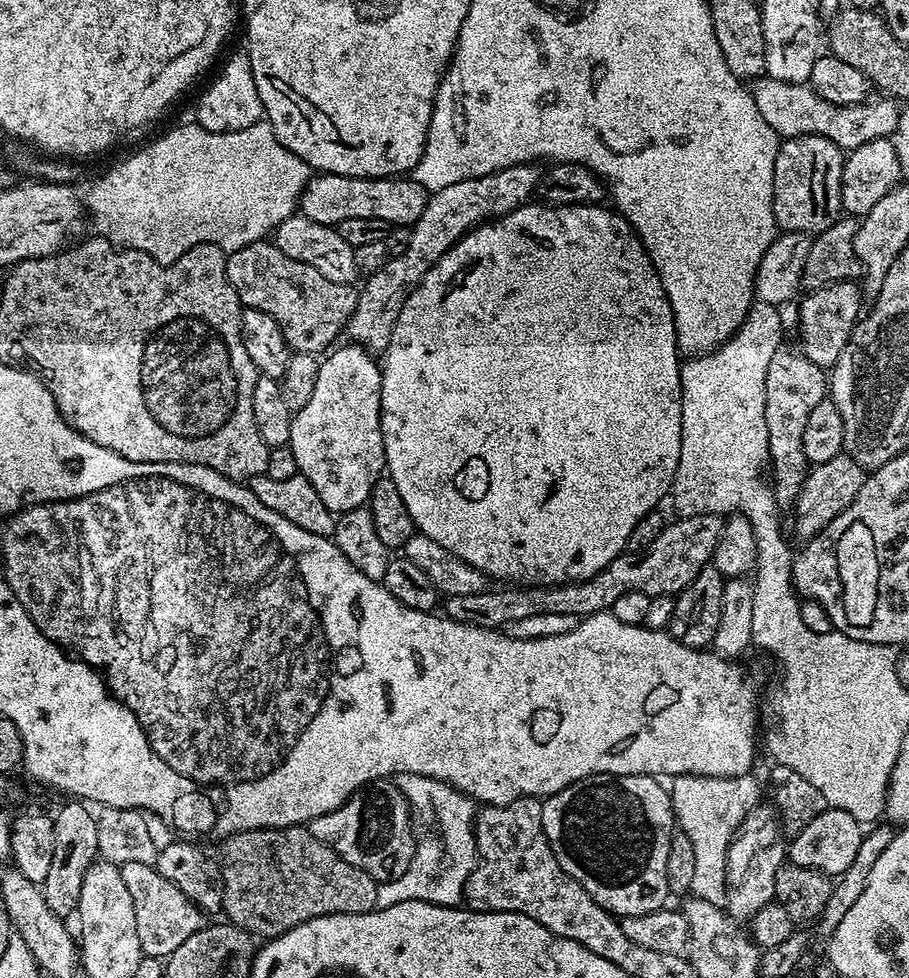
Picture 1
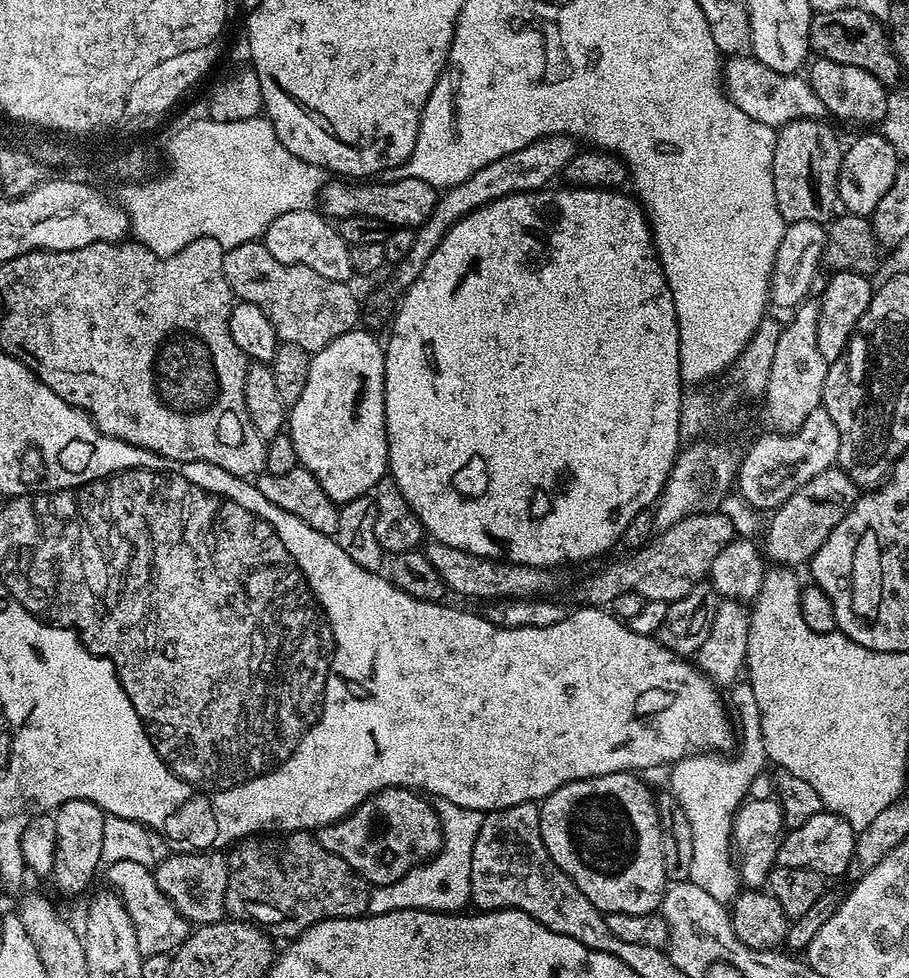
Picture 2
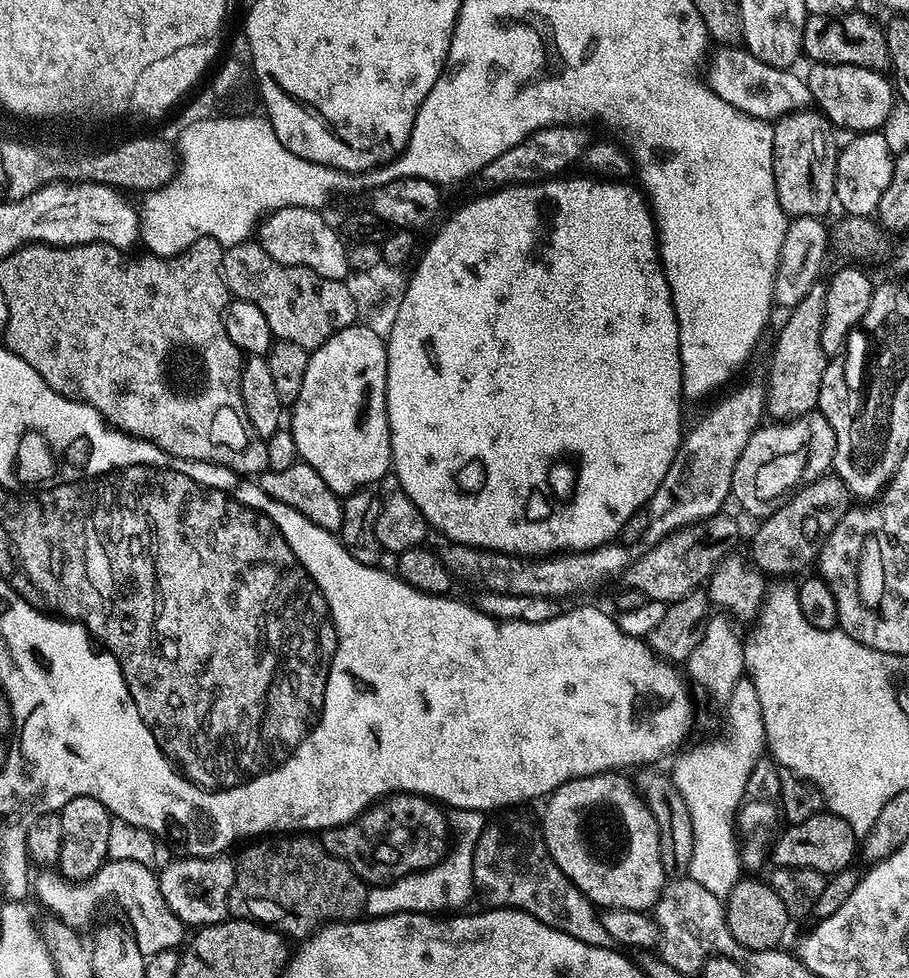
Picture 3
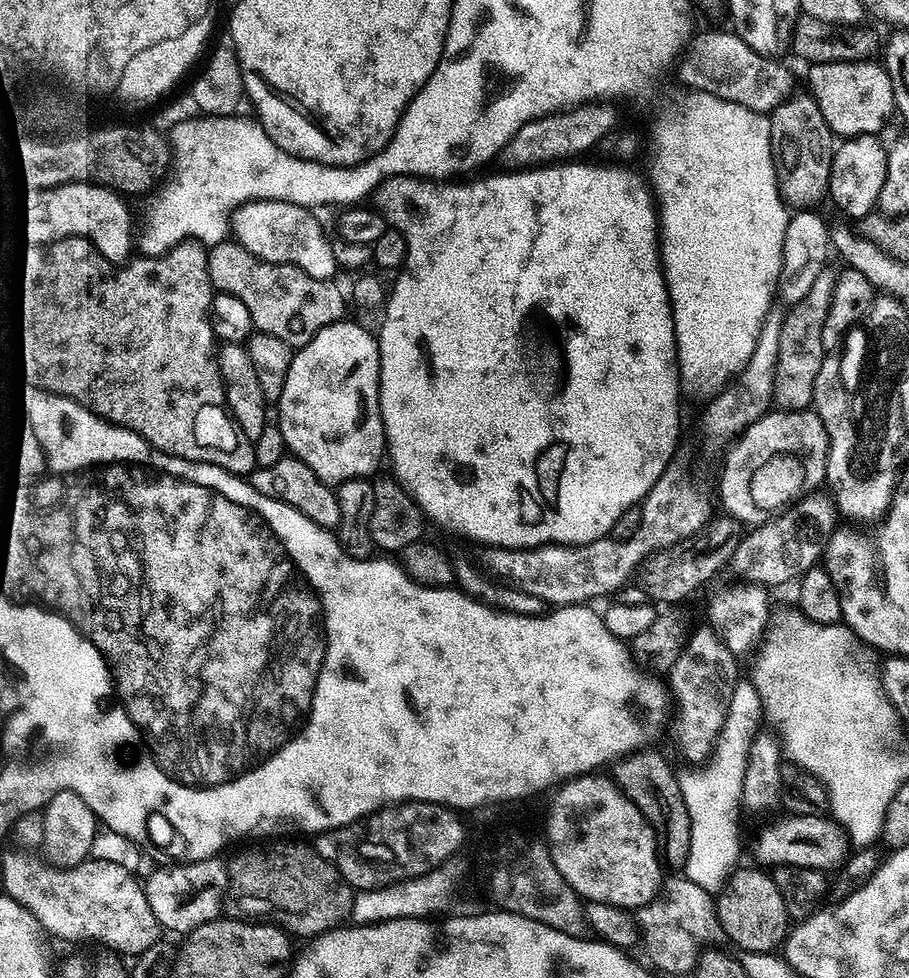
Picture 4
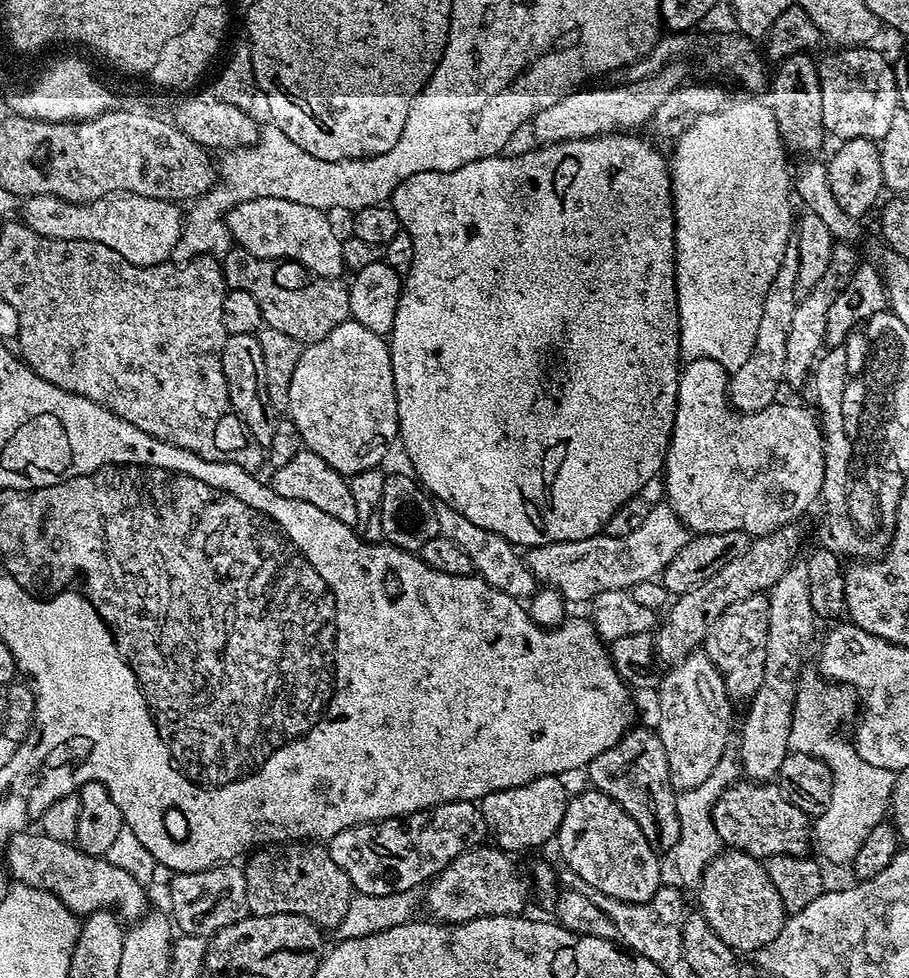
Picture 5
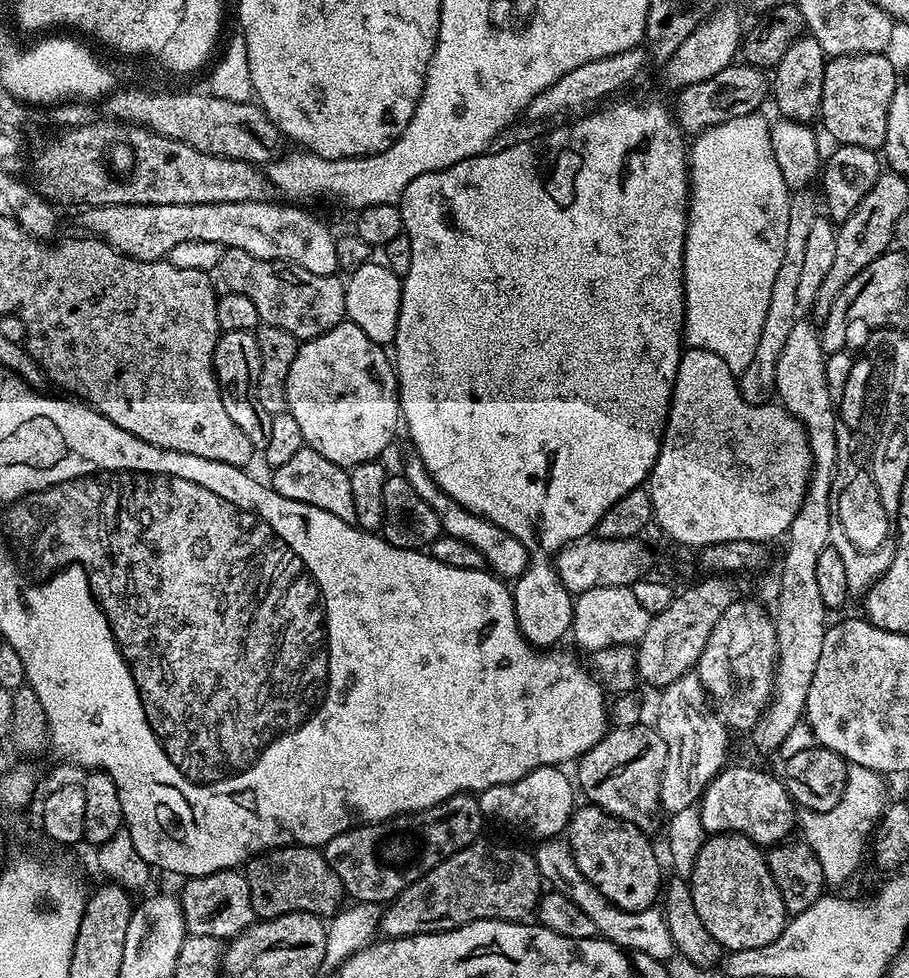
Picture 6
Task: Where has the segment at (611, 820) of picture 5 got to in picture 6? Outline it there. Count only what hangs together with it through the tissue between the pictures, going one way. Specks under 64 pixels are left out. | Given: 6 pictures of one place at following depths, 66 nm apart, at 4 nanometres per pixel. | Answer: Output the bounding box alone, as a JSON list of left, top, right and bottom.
[566,807,662,912]

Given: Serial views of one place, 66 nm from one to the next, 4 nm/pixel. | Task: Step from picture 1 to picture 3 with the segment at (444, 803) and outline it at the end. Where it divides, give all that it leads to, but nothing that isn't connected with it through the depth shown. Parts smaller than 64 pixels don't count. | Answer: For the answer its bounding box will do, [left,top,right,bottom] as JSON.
[363,810,486,917]

